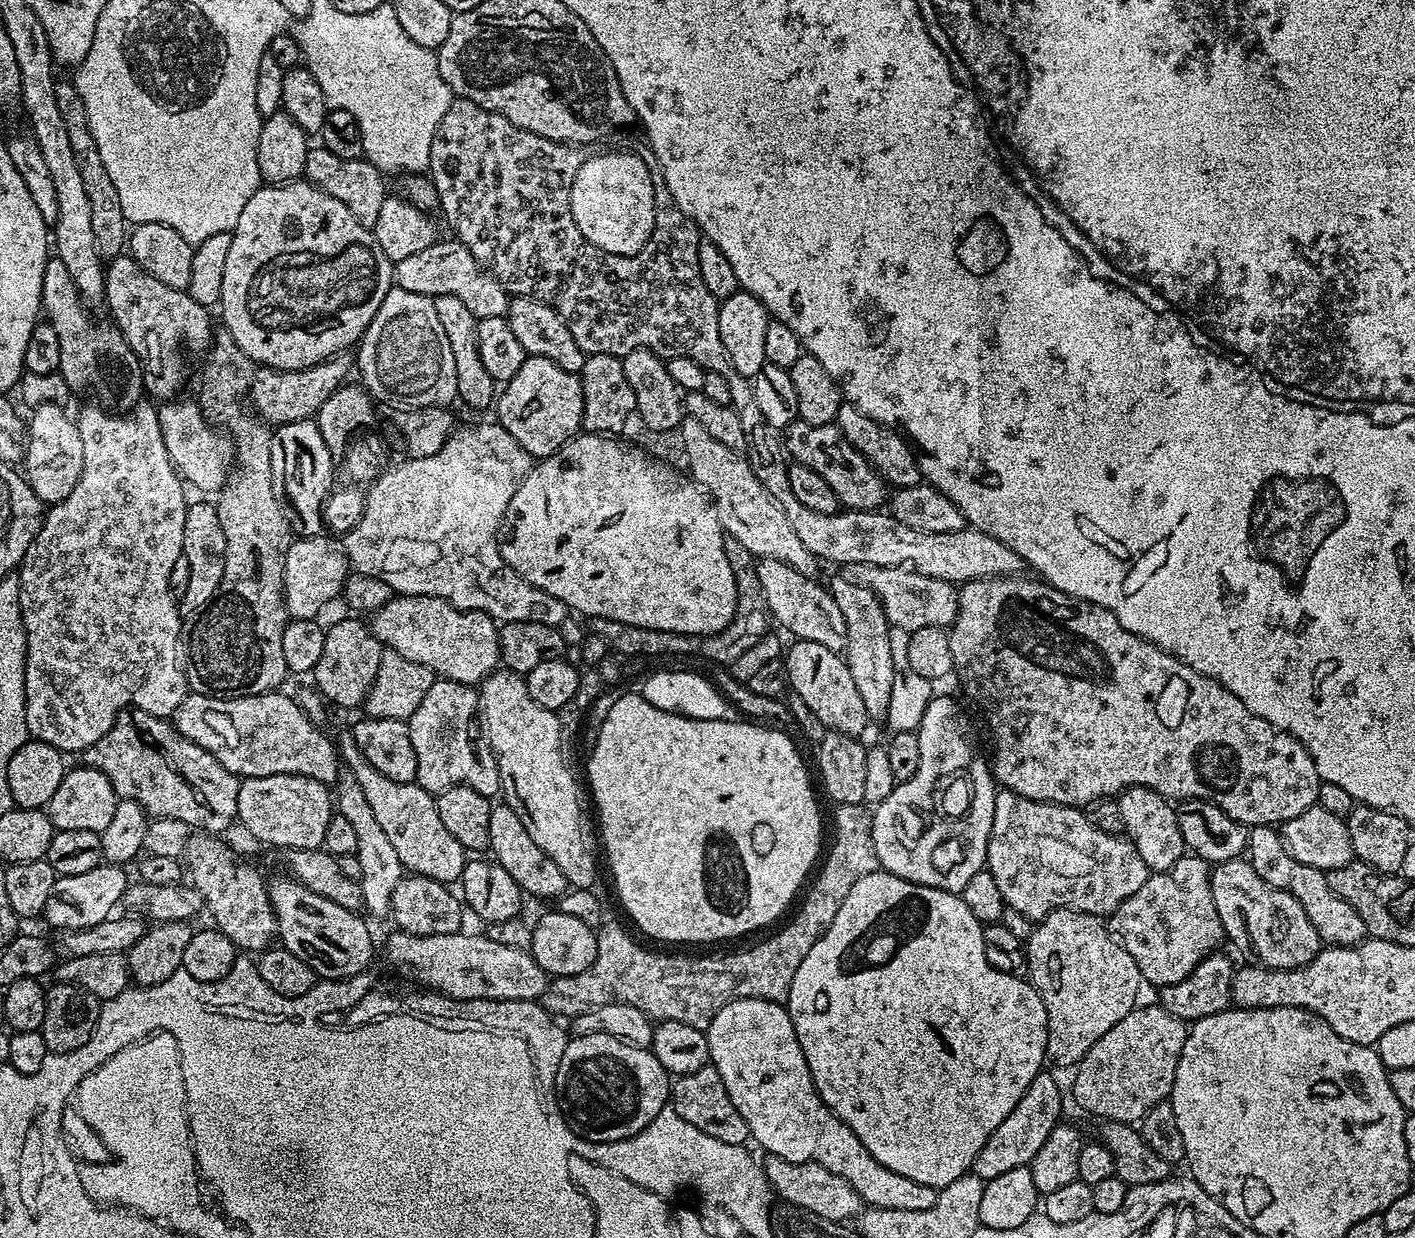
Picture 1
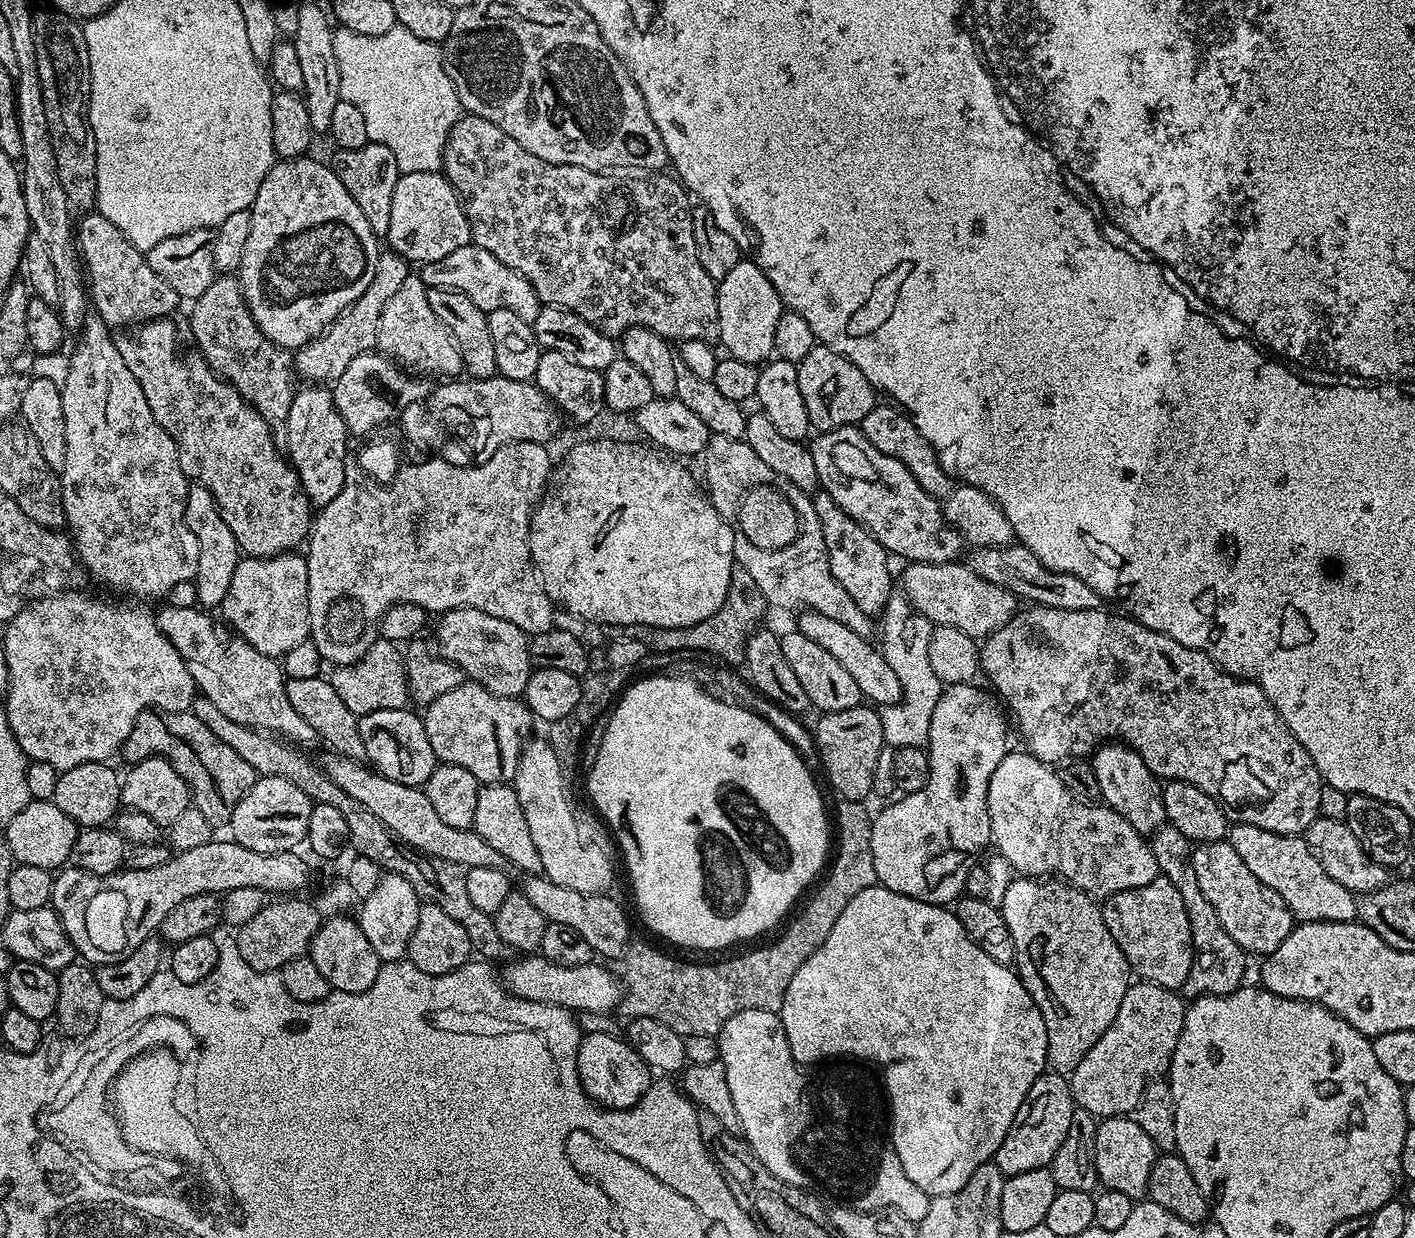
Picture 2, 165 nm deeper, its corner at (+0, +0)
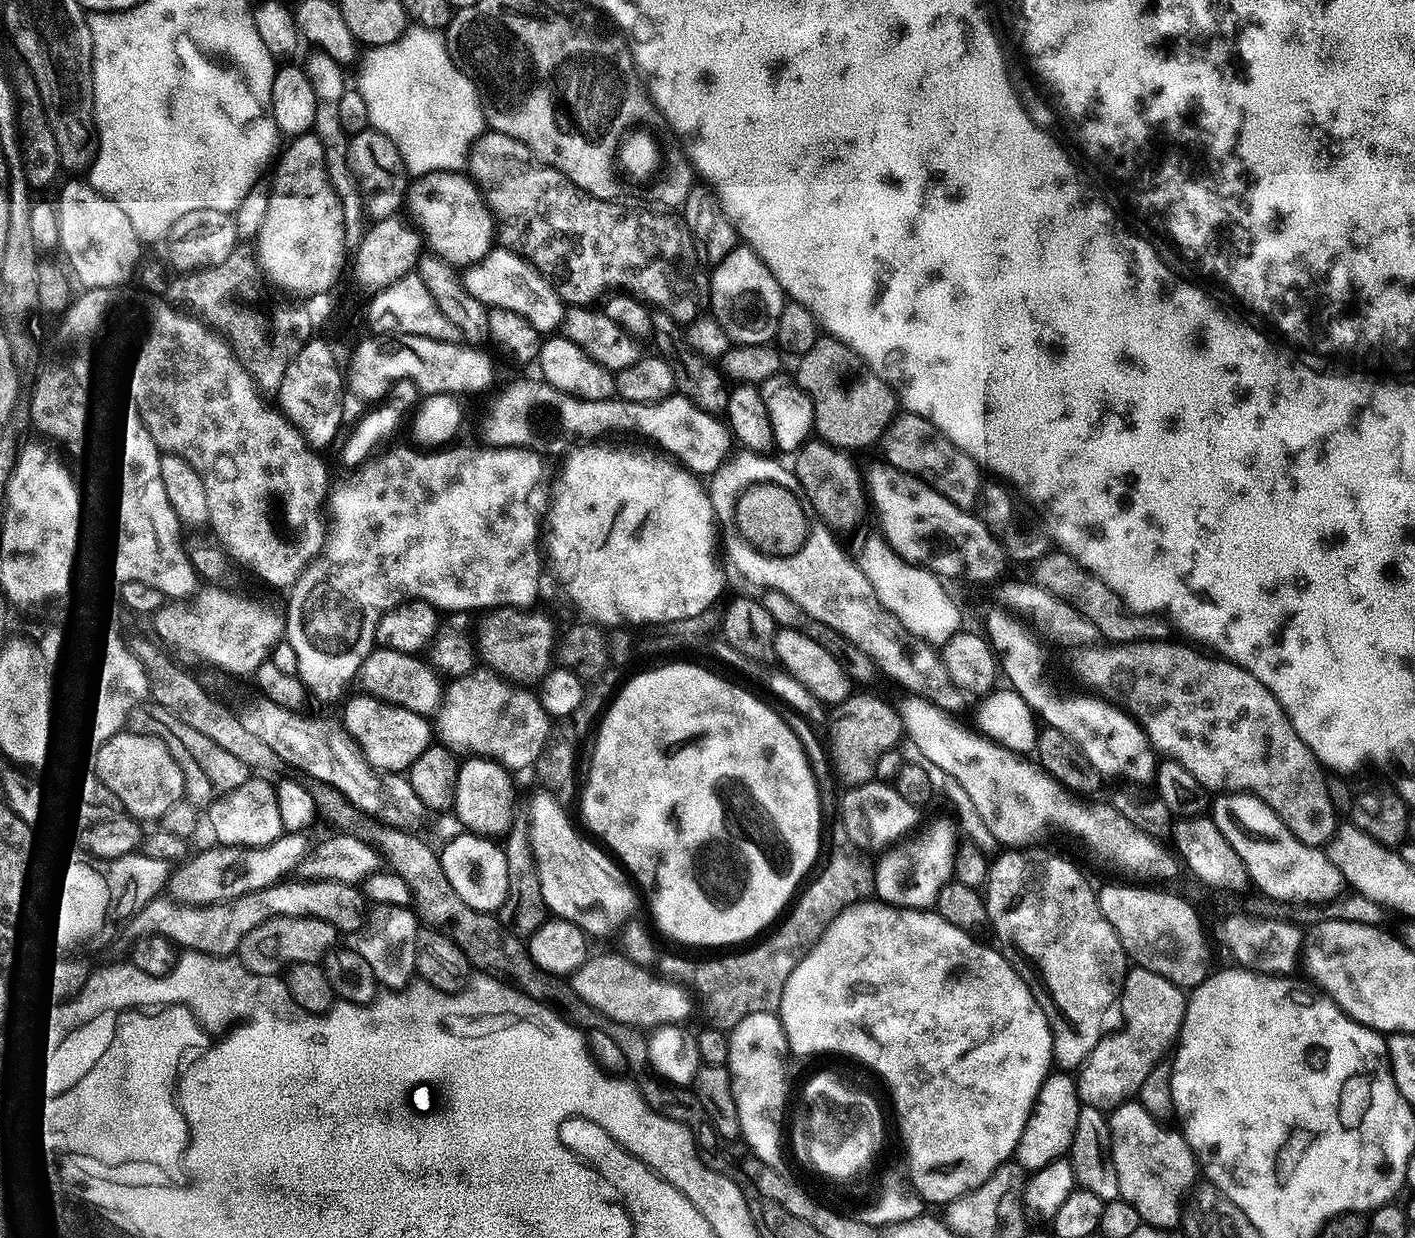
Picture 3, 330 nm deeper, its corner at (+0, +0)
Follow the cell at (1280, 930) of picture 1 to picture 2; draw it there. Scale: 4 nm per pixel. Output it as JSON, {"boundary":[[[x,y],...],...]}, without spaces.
{"boundary":[[[1227,839],[1216,840],[1212,844],[1197,843],[1192,850],[1192,861],[1202,894],[1206,894],[1210,906],[1214,906],[1226,934],[1230,934],[1245,953],[1267,954],[1286,942],[1294,927],[1292,911],[1278,894],[1274,894],[1274,890],[1270,890],[1270,886],[1254,878],[1246,862],[1238,858],[1238,850],[1234,850]]]}

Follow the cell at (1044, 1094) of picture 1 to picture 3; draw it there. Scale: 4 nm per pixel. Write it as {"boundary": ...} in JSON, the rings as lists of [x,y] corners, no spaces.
{"boundary":[[[1056,1070],[1044,1079],[1036,1095],[1032,1112],[1026,1118],[1022,1138],[1014,1153],[1015,1163],[1031,1174],[1042,1170],[1055,1160],[1067,1157],[1072,1150],[1074,1130],[1078,1130],[1078,1114],[1082,1105],[1075,1079],[1067,1071]]]}

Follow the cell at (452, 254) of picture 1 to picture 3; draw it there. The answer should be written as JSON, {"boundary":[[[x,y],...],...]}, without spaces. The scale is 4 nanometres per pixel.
{"boundary":[[[503,246],[493,247],[492,251],[480,260],[479,264],[465,267],[462,272],[464,284],[483,304],[489,308],[514,310],[514,314],[522,314],[534,330],[541,334],[552,334],[563,325],[566,305],[556,292],[552,281],[525,260],[517,252]]]}

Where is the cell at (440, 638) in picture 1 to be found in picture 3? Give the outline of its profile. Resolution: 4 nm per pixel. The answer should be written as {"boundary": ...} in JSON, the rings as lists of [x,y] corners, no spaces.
{"boundary":[[[518,608],[492,610],[480,624],[478,652],[483,663],[497,676],[520,686],[535,685],[554,668],[552,656],[554,660],[558,648],[556,628],[546,613],[536,611]]]}

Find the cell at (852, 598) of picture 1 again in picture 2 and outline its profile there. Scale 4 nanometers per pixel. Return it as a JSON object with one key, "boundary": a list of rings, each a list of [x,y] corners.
{"boundary":[[[823,490],[812,496],[812,505],[818,514],[818,522],[822,522],[822,534],[826,542],[826,554],[830,562],[830,572],[837,582],[841,583],[842,590],[854,598],[858,610],[867,616],[876,618],[888,607],[888,599],[893,596],[892,572],[888,569],[890,554],[872,535],[861,526],[830,494]]]}

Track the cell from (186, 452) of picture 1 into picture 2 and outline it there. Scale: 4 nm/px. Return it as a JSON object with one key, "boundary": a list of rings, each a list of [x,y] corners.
{"boundary":[[[168,318],[146,320],[131,331],[121,331],[115,341],[118,354],[122,354],[122,362],[126,362],[130,374],[138,380],[154,418],[176,444],[185,476],[189,481],[196,483],[197,480],[212,495],[211,503],[222,514],[226,526],[230,526],[236,547],[245,557],[281,556],[284,552],[299,549],[299,544],[301,547],[310,535],[314,514],[304,514],[304,507],[310,501],[296,476],[296,469],[272,440],[268,423],[260,417],[258,410],[254,410],[254,406],[244,401],[236,387],[216,375],[199,355],[187,356],[182,351],[172,322]]]}

